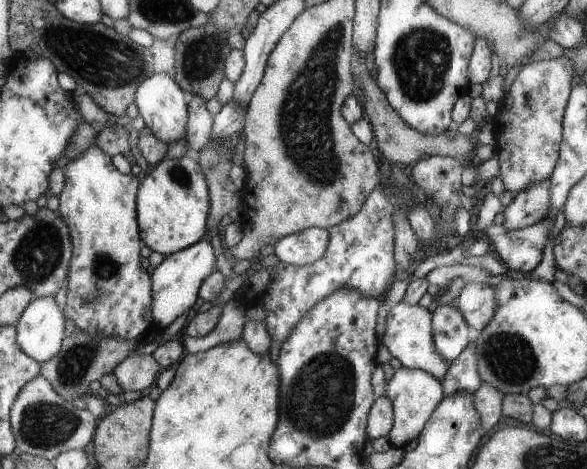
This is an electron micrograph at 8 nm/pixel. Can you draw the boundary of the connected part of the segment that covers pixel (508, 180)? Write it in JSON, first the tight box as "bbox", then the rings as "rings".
{"bbox":[489,55,571,194],"rings":[[[561,55],[557,59],[524,64],[509,84],[497,113],[489,120],[495,137],[499,179],[505,190],[516,194],[523,187],[539,183],[551,175],[557,163],[571,77],[571,61]]]}

